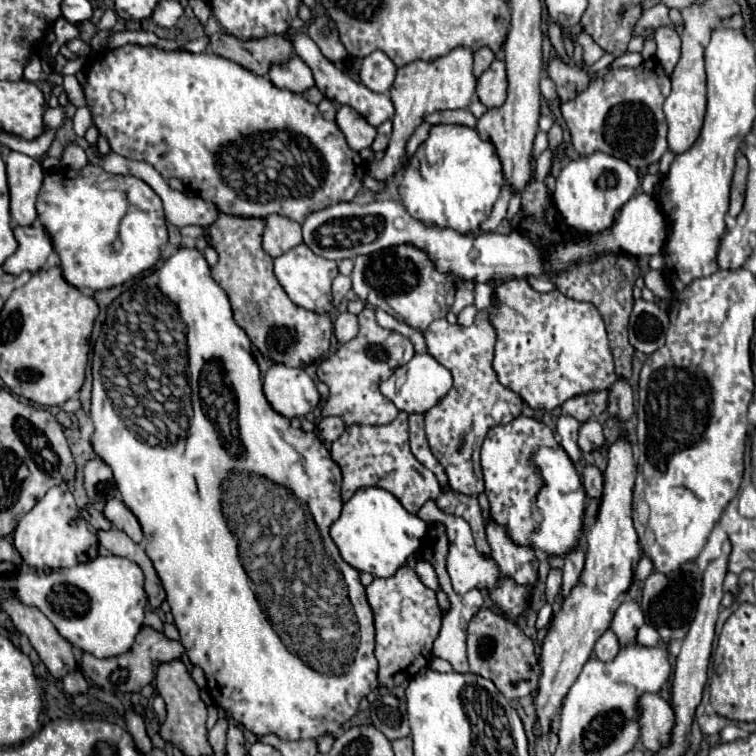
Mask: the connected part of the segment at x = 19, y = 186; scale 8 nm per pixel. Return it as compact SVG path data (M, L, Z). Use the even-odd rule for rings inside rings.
M11 152L7 158L7 180L11 192L11 218L19 226L31 226L37 220L35 200L43 182L39 160L21 152Z

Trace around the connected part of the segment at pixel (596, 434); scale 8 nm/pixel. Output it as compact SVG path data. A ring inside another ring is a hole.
M587 420L581 424L579 430L579 448L581 452L591 452L593 448L599 448L603 444L603 432L601 424L597 420Z

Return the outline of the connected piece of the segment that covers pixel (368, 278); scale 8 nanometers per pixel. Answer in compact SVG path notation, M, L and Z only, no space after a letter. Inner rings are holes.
M409 244L393 246L369 256L357 256L351 280L353 290L361 300L419 330L427 330L433 320L445 318L455 296L455 282L451 274L437 272L425 252Z

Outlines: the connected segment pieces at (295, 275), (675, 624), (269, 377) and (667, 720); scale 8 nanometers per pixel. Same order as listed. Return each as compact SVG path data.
M299 244L295 248L291 248L289 252L281 254L279 258L275 258L275 276L279 280L279 284L283 286L283 290L289 294L289 298L311 312L319 312L319 314L329 314L335 310L333 304L333 296L331 296L331 282L333 278L339 274L337 270L337 262L333 260L323 260L321 256L315 256L305 244Z
M687 562L687 564L683 564L683 568L677 568L671 574L653 570L651 576L645 580L643 600L641 600L645 622L649 626L653 626L665 642L681 640L687 634L691 620L695 618L695 608L697 608L697 602L701 596L701 578L703 578L703 574L699 570L697 562Z
M273 364L265 372L263 392L271 408L285 418L303 418L319 404L319 392L309 374L285 364Z
M645 694L639 702L639 724L641 724L641 742L647 750L659 752L669 746L671 730L675 726L675 714L671 704L665 702L659 694Z

